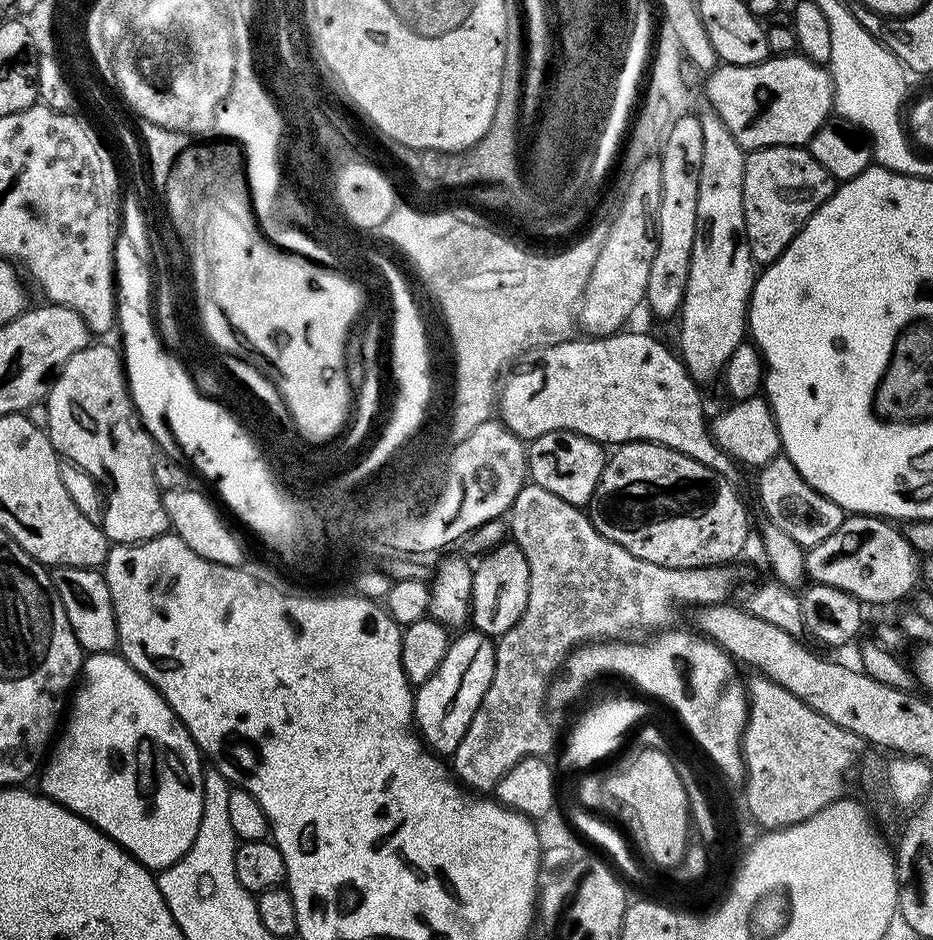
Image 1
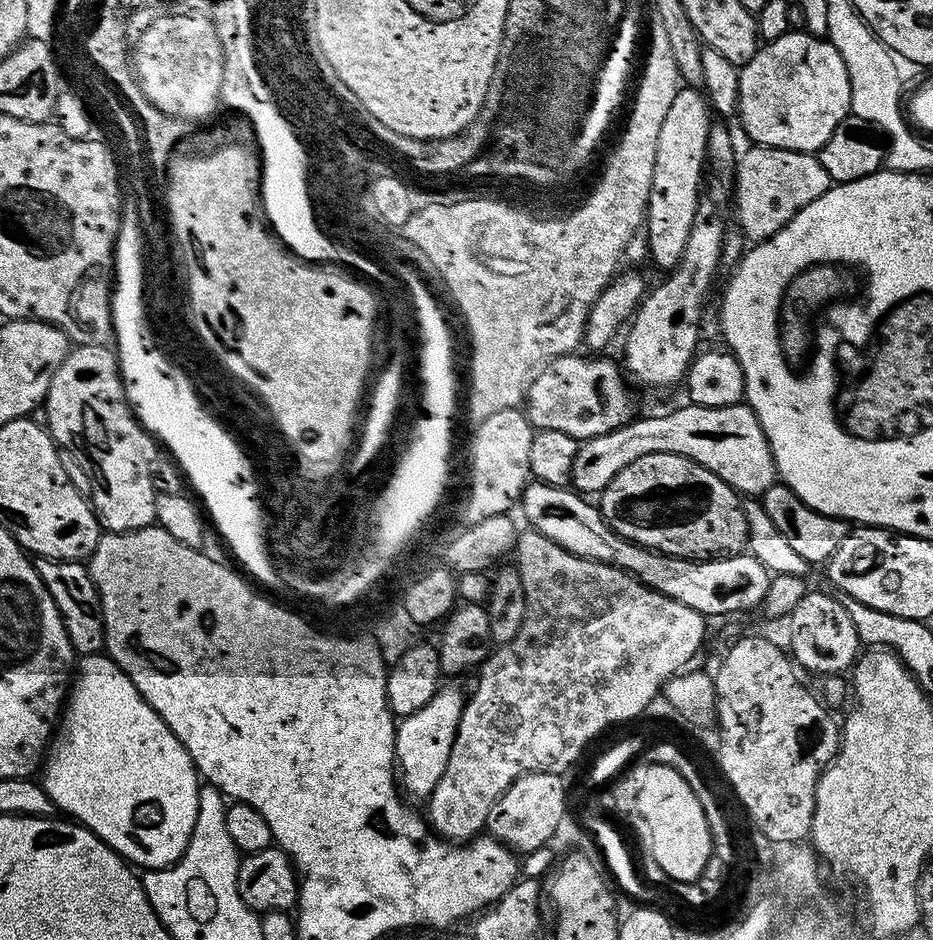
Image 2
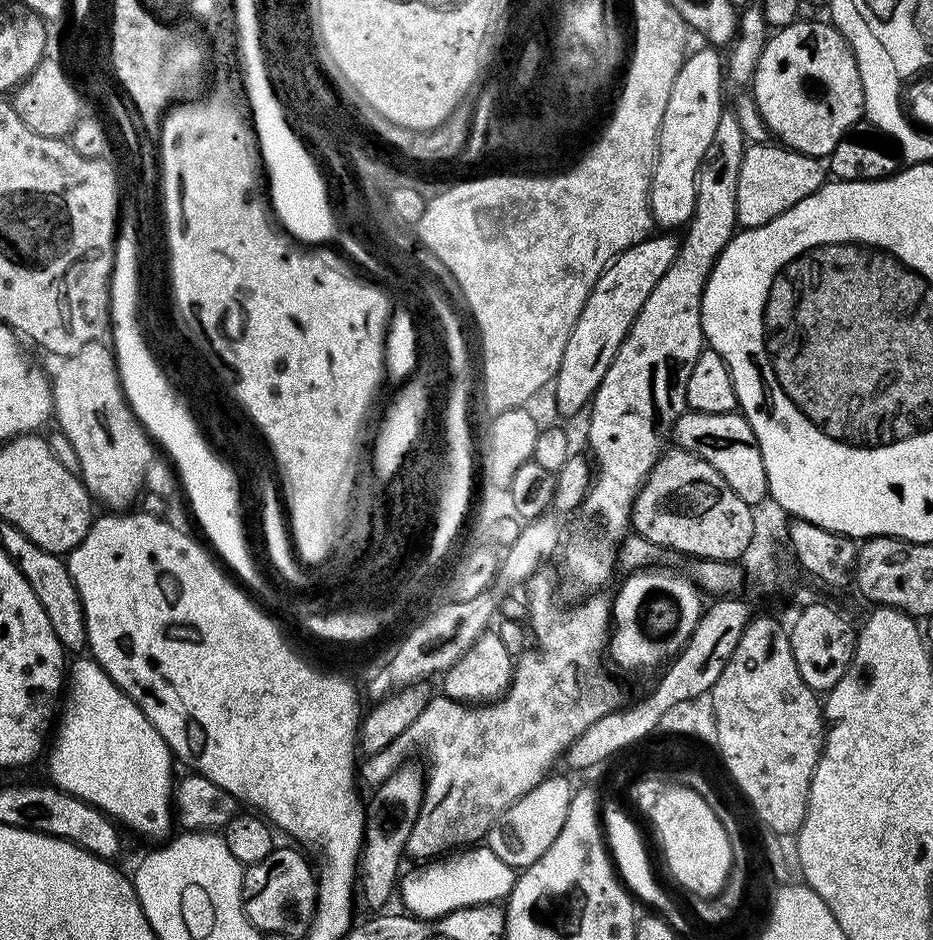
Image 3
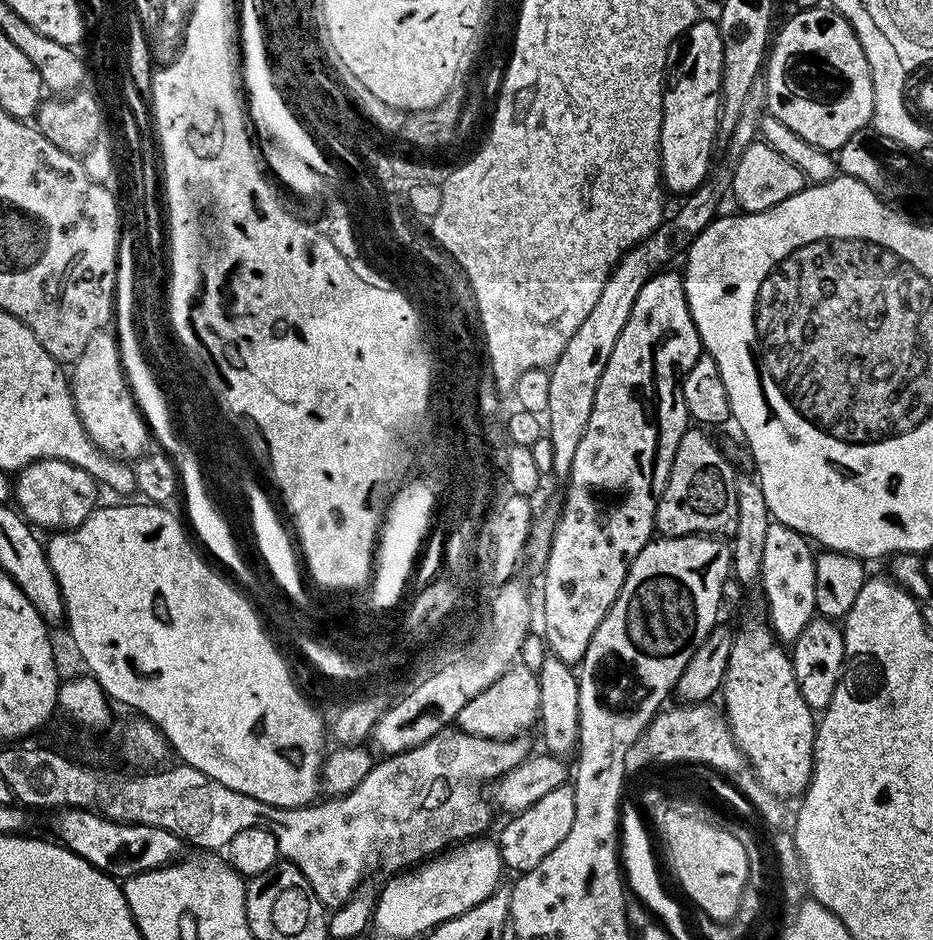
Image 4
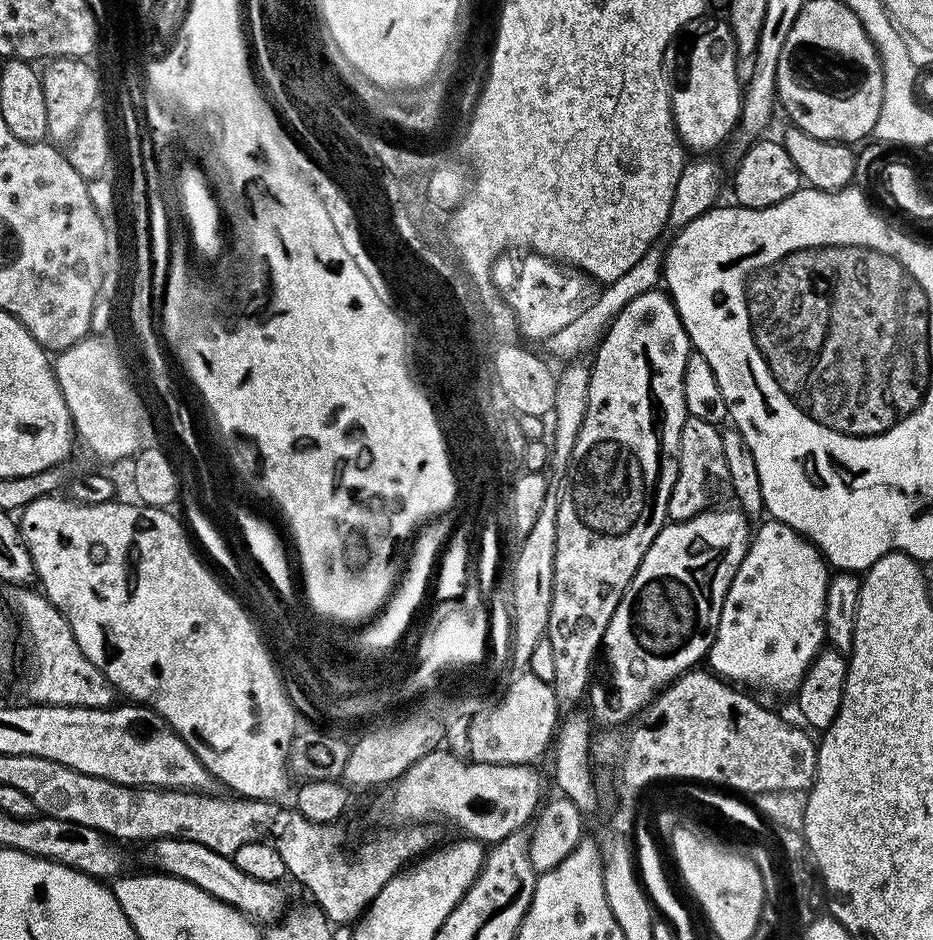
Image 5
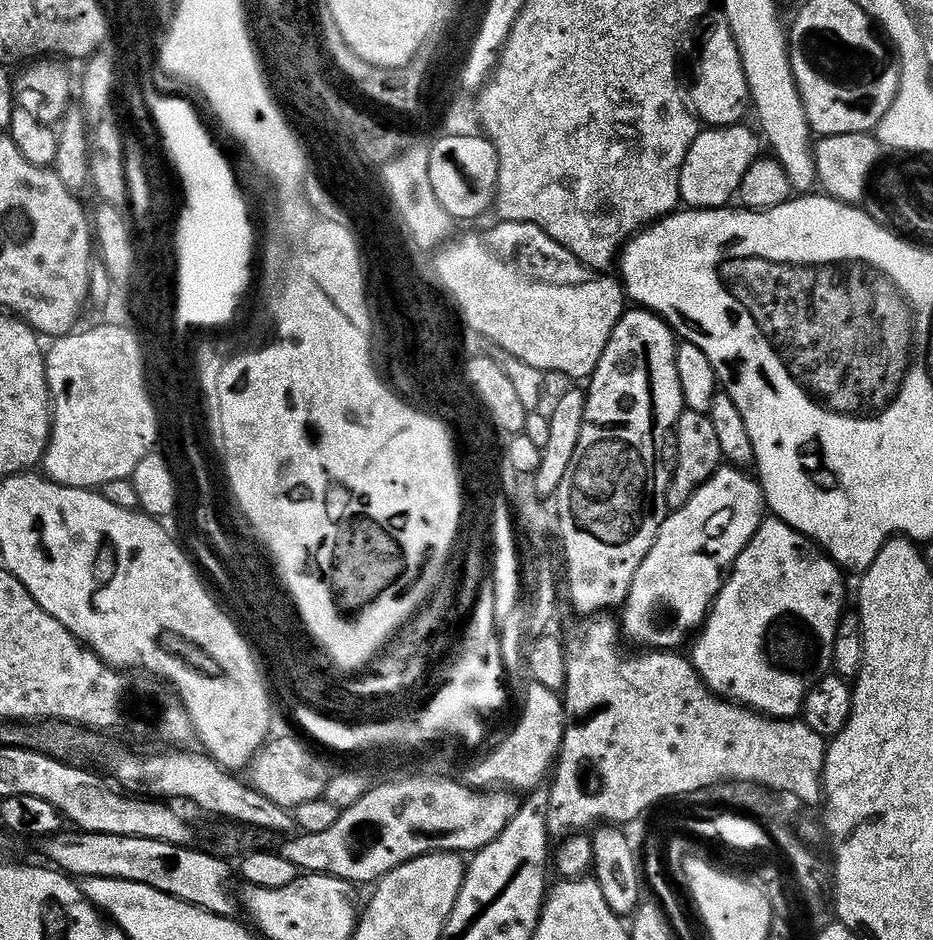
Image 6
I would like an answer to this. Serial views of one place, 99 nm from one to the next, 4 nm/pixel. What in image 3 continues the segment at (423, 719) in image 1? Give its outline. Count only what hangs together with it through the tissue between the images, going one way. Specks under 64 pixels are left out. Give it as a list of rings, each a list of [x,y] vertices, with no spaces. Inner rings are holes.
[[[405,762],[394,774],[390,774],[376,789],[376,797],[370,800],[370,811],[366,816],[364,829],[364,847],[360,853],[358,865],[358,892],[364,895],[364,904],[368,910],[380,910],[388,899],[393,899],[398,884],[396,871],[400,868],[400,855],[405,855],[410,830],[420,813],[424,801],[424,782],[426,772],[412,762]]]

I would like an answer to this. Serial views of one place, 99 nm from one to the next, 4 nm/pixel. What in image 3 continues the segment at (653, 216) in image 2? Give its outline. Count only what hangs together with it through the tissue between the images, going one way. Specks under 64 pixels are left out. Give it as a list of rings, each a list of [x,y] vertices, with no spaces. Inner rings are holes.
[[[703,47],[697,52],[689,51],[684,57],[674,86],[670,86],[666,114],[662,114],[660,123],[660,138],[656,141],[656,163],[652,170],[652,187],[648,189],[648,204],[652,207],[653,221],[664,230],[687,225],[694,214],[698,166],[702,154],[706,154],[706,146],[714,139],[718,118],[725,107],[726,80],[722,75],[721,53],[715,47]]]

